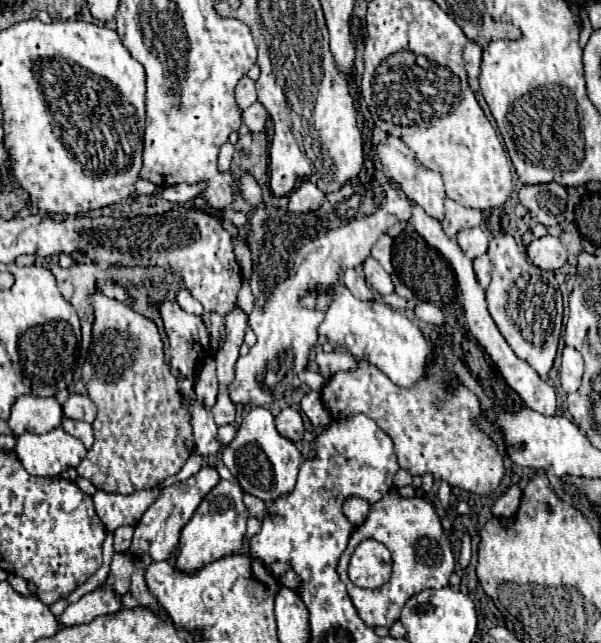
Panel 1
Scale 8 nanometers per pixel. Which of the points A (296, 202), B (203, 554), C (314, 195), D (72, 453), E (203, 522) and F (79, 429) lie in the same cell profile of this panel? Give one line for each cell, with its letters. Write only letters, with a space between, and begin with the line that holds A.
A C
B E
D
F

